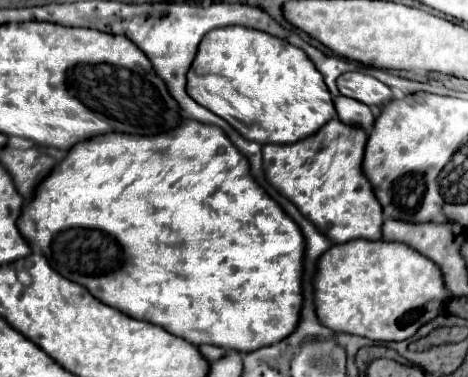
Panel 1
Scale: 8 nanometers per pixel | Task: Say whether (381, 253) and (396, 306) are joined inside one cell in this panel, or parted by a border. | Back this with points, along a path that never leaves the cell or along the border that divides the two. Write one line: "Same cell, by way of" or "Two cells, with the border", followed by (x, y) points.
Same cell, by way of (390, 279)

